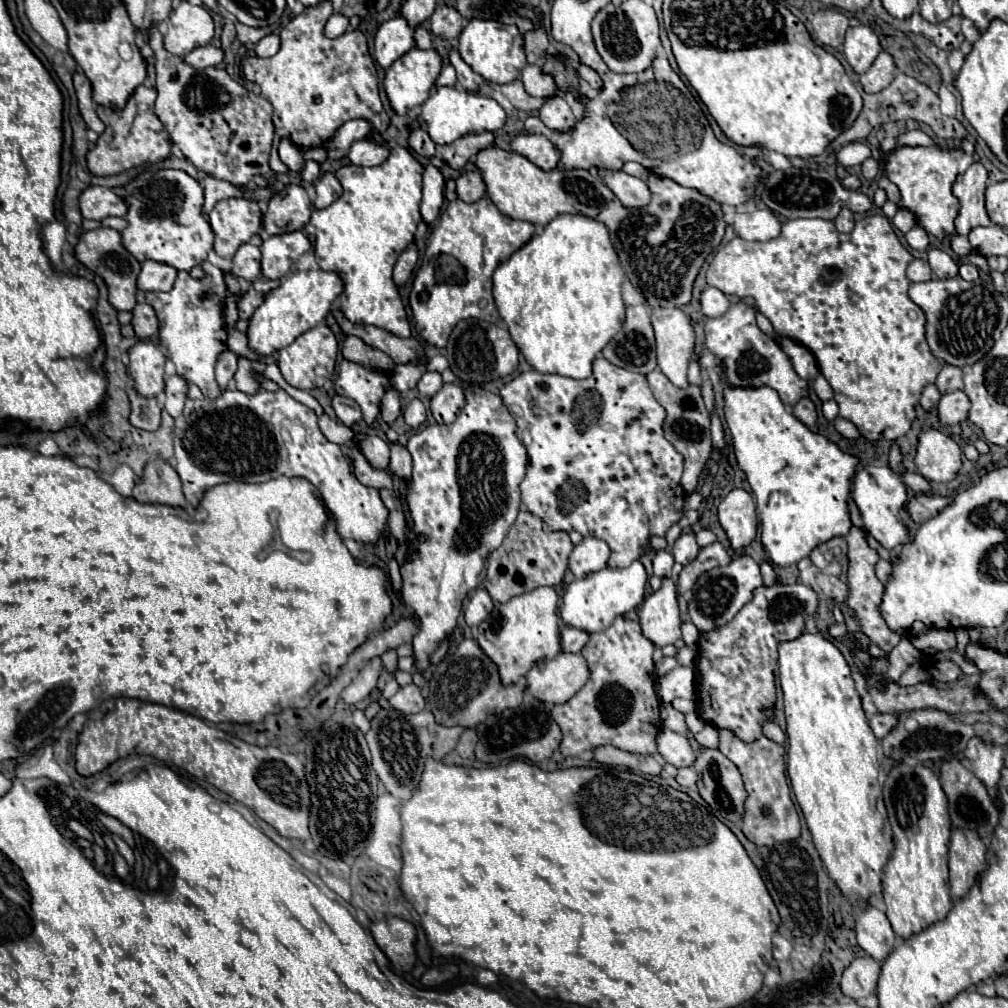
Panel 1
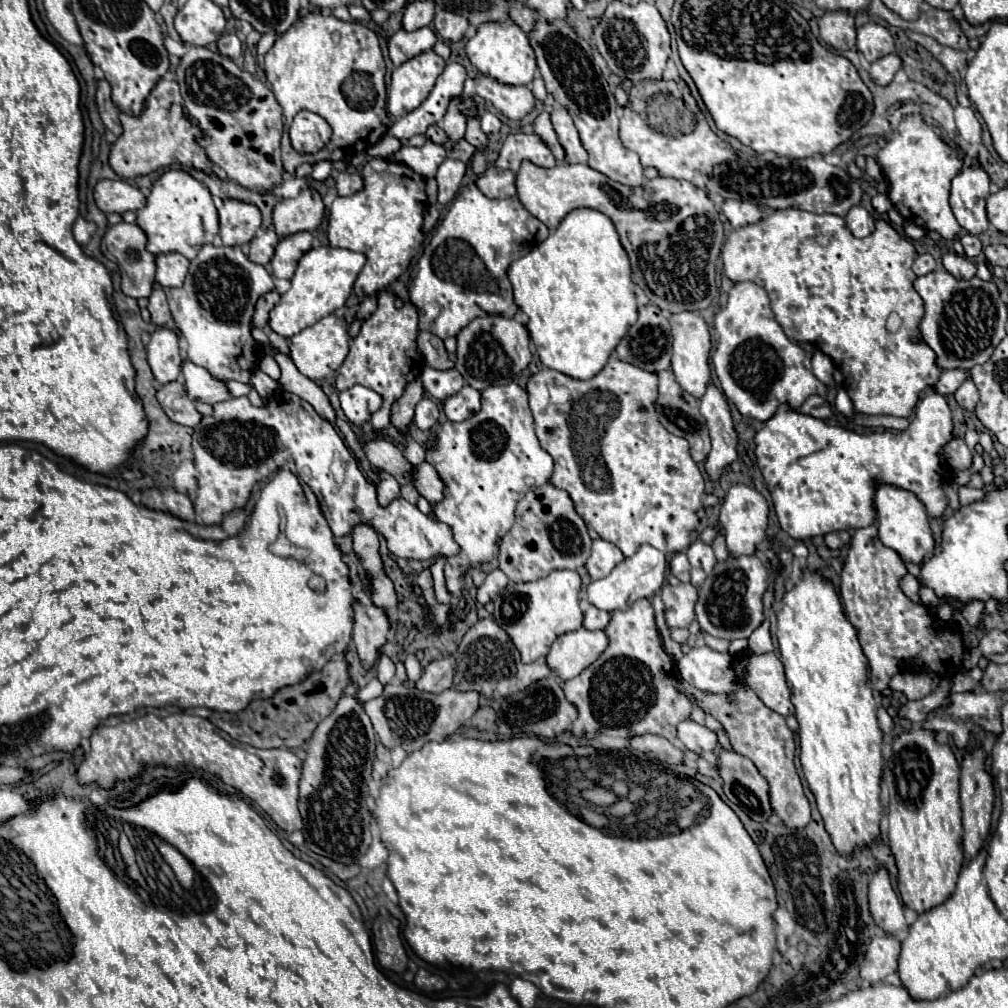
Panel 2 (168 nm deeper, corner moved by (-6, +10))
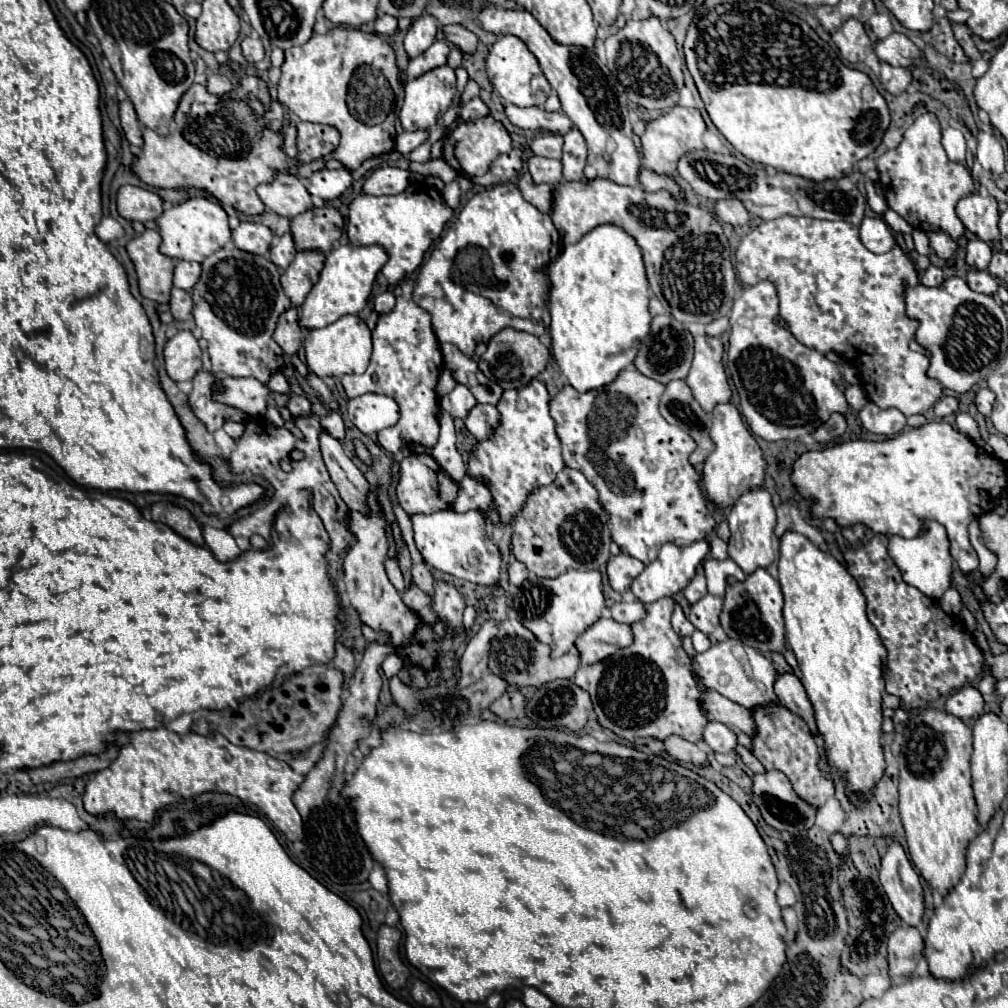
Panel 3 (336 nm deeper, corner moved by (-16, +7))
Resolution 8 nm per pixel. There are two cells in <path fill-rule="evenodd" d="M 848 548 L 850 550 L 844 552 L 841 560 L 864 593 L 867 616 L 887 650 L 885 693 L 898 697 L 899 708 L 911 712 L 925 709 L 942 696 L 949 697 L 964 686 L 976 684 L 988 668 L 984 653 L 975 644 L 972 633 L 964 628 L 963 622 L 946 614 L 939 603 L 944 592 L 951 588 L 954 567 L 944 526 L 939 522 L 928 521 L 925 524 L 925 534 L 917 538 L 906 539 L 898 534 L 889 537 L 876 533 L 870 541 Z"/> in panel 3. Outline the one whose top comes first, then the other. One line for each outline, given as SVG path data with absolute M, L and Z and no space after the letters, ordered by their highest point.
M928 521L925 524L925 534L922 536L906 539L893 534L888 539L888 554L898 566L904 582L928 595L928 598L940 601L944 592L951 588L954 567L949 550L950 542L944 526L939 522Z
M876 533L870 541L848 546L850 550L844 552L844 558L841 556L841 560L864 593L867 616L874 624L882 645L887 650L885 693L898 697L899 708L915 712L929 707L928 704L942 696L949 697L964 686L976 684L988 665L987 660L984 660L983 651L975 644L972 633L964 628L959 618L950 617L942 610L939 601L928 598L928 595L922 594L920 590L904 582L902 573L888 554L888 538L889 536Z

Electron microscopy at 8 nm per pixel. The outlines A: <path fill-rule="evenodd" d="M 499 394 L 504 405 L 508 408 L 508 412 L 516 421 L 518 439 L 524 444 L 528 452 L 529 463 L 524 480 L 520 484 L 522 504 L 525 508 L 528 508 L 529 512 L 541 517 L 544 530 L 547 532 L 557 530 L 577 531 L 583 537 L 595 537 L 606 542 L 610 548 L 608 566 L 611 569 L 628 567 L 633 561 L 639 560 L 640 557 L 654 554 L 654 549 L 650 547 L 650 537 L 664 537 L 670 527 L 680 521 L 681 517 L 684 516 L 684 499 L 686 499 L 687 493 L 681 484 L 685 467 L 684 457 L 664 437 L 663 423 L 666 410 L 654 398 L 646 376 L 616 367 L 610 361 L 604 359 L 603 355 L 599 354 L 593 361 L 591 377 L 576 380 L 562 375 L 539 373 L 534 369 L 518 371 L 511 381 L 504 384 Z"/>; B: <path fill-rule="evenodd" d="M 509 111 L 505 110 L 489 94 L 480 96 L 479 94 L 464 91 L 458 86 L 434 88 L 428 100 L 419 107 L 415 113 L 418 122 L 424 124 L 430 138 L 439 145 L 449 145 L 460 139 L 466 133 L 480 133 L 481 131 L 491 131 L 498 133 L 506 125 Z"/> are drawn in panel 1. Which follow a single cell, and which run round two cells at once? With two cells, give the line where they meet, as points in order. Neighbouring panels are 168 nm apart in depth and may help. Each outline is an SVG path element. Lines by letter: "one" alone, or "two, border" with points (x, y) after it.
A: one
B: one

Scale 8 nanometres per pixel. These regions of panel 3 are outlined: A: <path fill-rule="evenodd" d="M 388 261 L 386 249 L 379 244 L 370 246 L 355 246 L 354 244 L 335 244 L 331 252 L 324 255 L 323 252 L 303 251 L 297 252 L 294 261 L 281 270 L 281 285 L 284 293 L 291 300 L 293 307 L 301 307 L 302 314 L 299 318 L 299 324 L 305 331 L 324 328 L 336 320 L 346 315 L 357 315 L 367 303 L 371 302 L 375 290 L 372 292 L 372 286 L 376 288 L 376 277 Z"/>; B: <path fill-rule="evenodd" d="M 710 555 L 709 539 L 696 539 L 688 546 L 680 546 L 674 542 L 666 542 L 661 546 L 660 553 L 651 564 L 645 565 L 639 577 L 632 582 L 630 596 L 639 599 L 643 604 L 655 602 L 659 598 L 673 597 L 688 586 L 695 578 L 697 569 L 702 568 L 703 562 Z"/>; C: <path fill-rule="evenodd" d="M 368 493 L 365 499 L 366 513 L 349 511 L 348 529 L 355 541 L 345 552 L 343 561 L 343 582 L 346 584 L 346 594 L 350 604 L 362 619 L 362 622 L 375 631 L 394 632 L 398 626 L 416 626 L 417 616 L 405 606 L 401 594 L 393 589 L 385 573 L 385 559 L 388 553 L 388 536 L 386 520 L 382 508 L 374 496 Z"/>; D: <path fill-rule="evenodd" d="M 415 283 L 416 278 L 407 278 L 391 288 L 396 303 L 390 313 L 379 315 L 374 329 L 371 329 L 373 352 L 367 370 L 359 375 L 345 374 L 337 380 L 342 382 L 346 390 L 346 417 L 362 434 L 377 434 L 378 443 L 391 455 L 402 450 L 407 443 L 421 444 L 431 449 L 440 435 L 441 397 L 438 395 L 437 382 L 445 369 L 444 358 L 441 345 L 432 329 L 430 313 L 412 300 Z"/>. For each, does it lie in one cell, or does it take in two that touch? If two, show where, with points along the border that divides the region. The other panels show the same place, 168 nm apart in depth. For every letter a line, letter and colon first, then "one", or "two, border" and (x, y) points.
A: two, border (327, 255), (317, 280), (301, 303), (301, 307)
B: one
C: one
D: two, border (346, 399), (371, 392), (388, 396), (395, 403), (399, 412), (395, 424), (376, 433)

